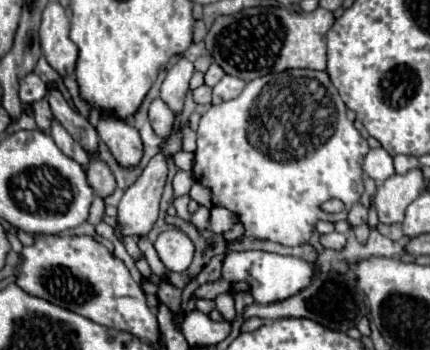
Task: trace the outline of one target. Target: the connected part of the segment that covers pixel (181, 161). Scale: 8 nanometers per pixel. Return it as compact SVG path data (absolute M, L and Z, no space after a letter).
M178 152L178 154L174 156L174 162L176 162L176 166L178 166L180 170L192 170L192 166L194 166L194 154Z

